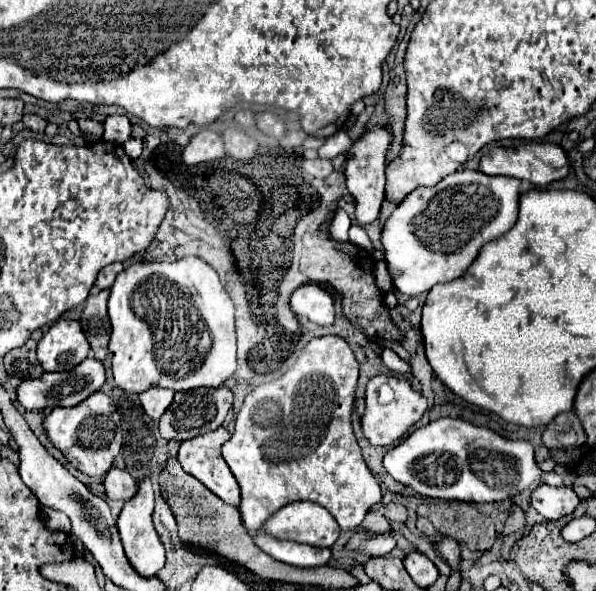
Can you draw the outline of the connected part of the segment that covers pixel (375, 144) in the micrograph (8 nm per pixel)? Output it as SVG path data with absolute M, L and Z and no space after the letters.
M374 127L366 131L362 137L352 139L346 131L338 131L336 135L328 137L324 145L318 149L318 155L322 159L334 159L338 155L344 155L346 159L346 187L354 195L358 207L356 207L356 221L366 225L372 223L378 217L380 205L384 201L384 187L386 187L386 165L388 165L388 151L392 147L392 131L388 127Z

